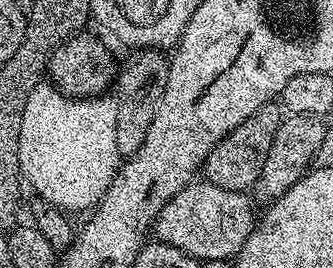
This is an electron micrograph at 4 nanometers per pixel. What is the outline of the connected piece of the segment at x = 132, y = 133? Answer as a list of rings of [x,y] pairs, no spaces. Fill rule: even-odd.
[[[137,49],[116,78],[116,146],[121,157],[129,158],[140,150],[152,117],[163,98],[169,61],[159,49]]]

